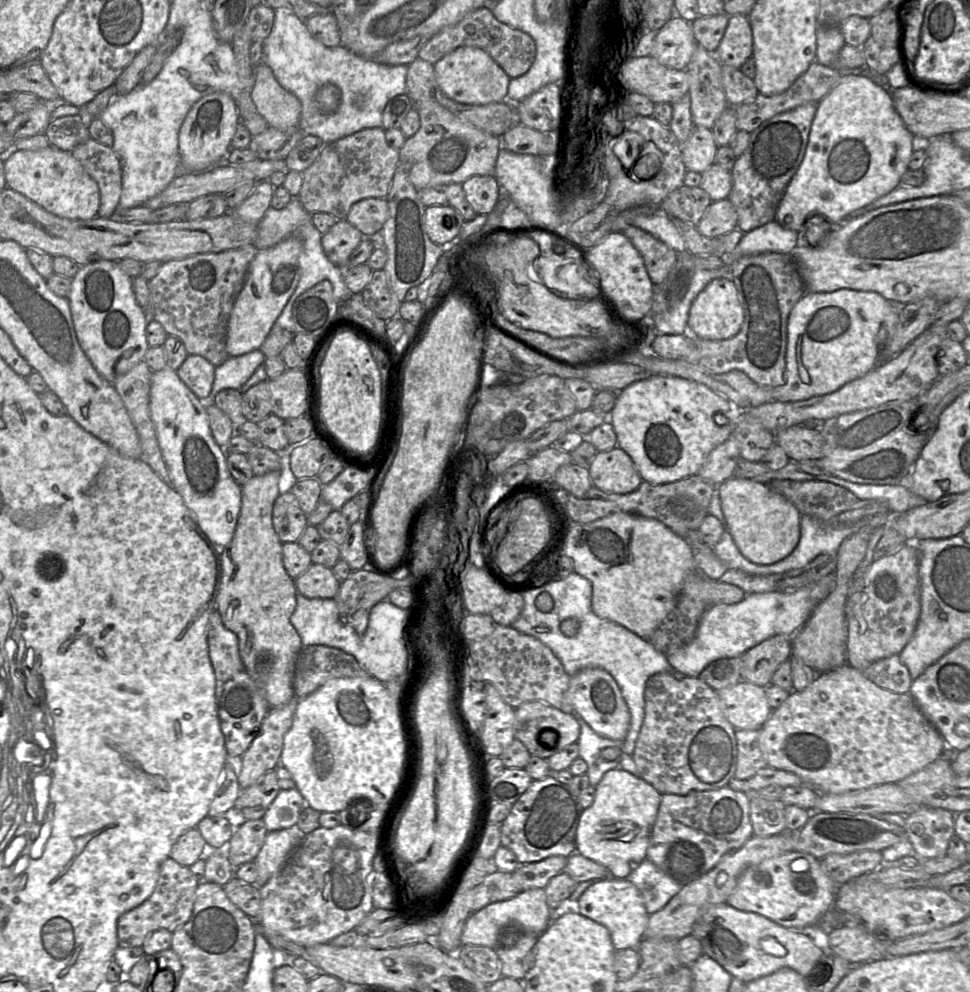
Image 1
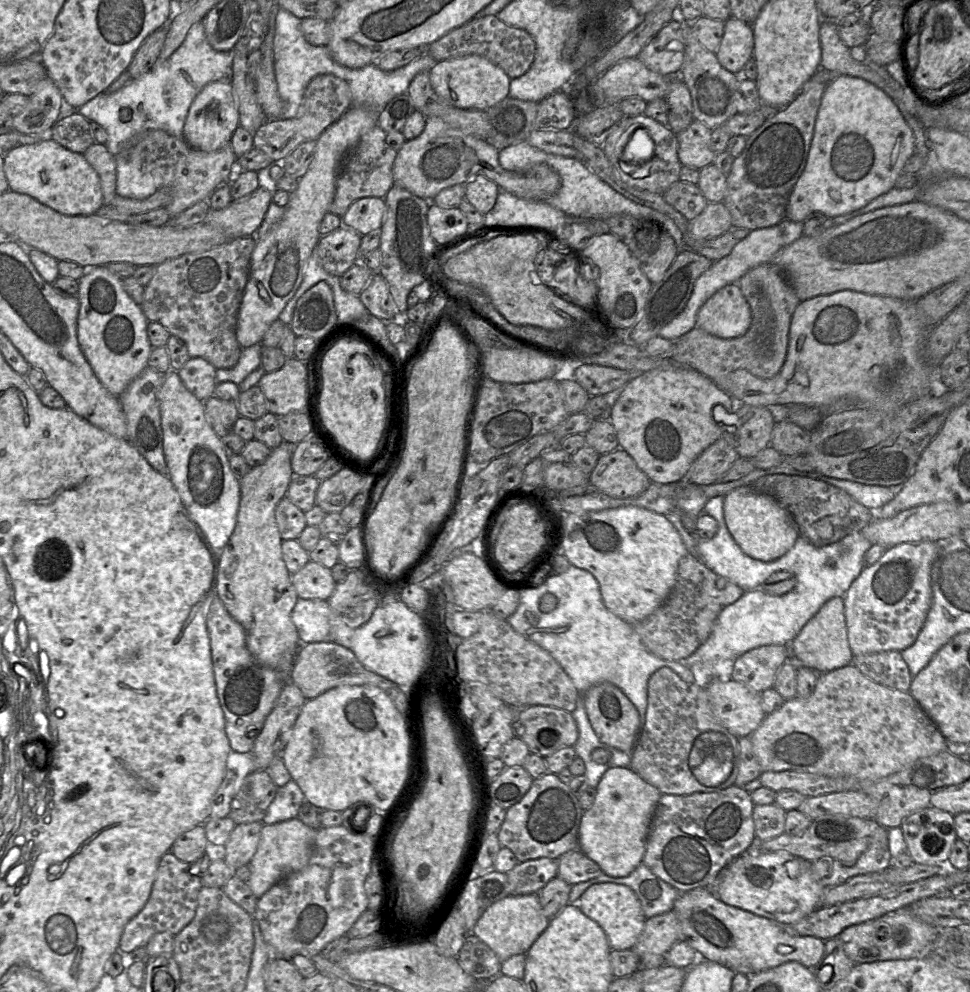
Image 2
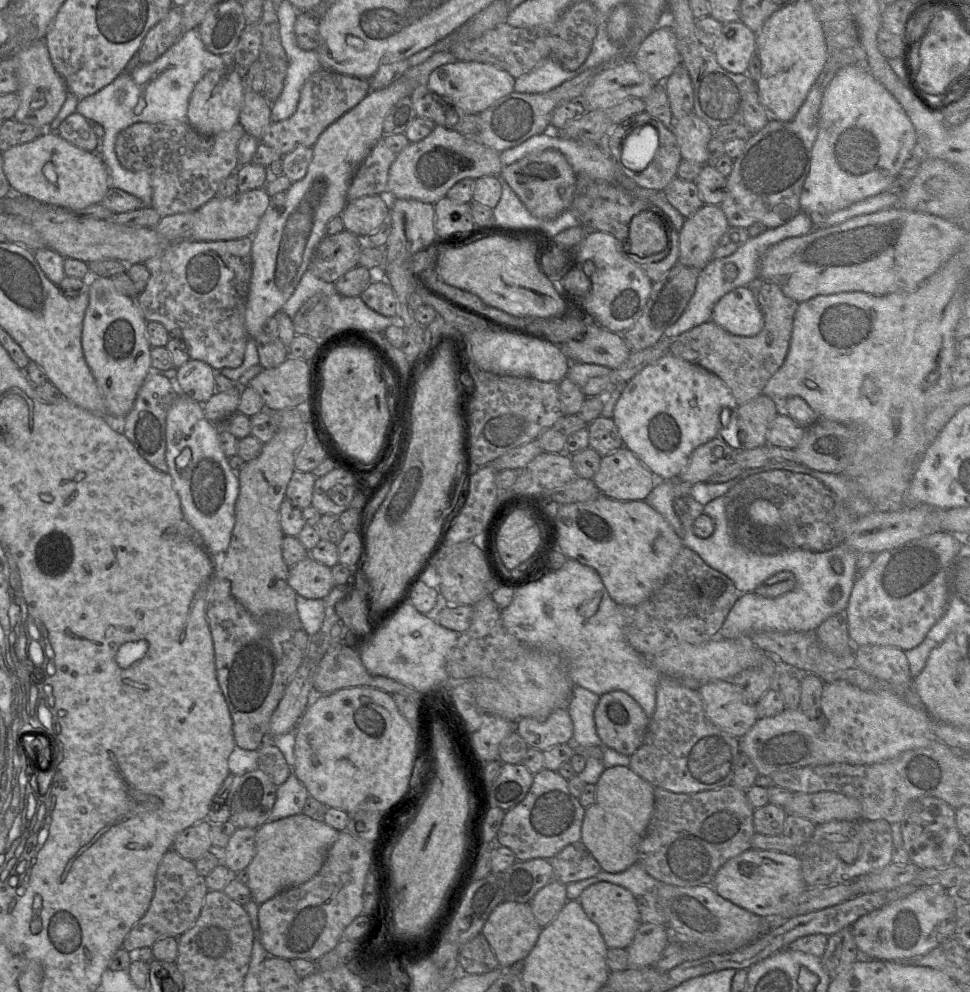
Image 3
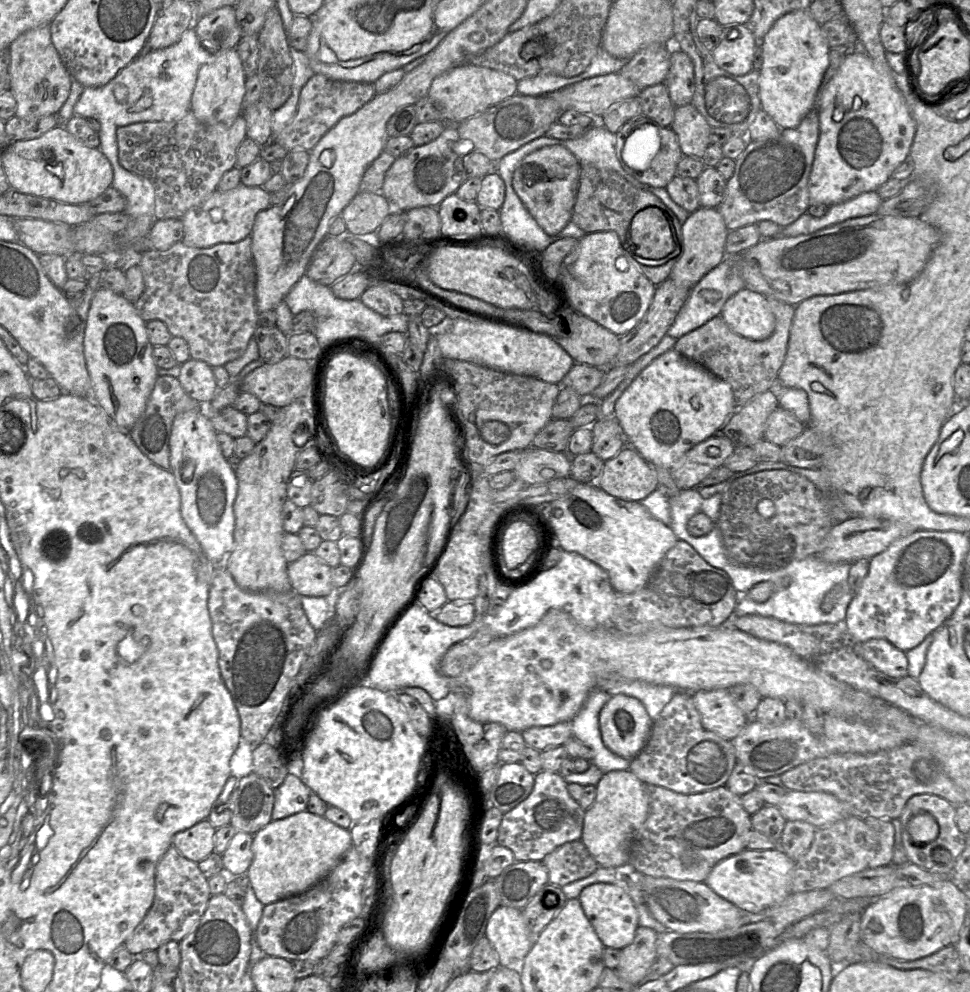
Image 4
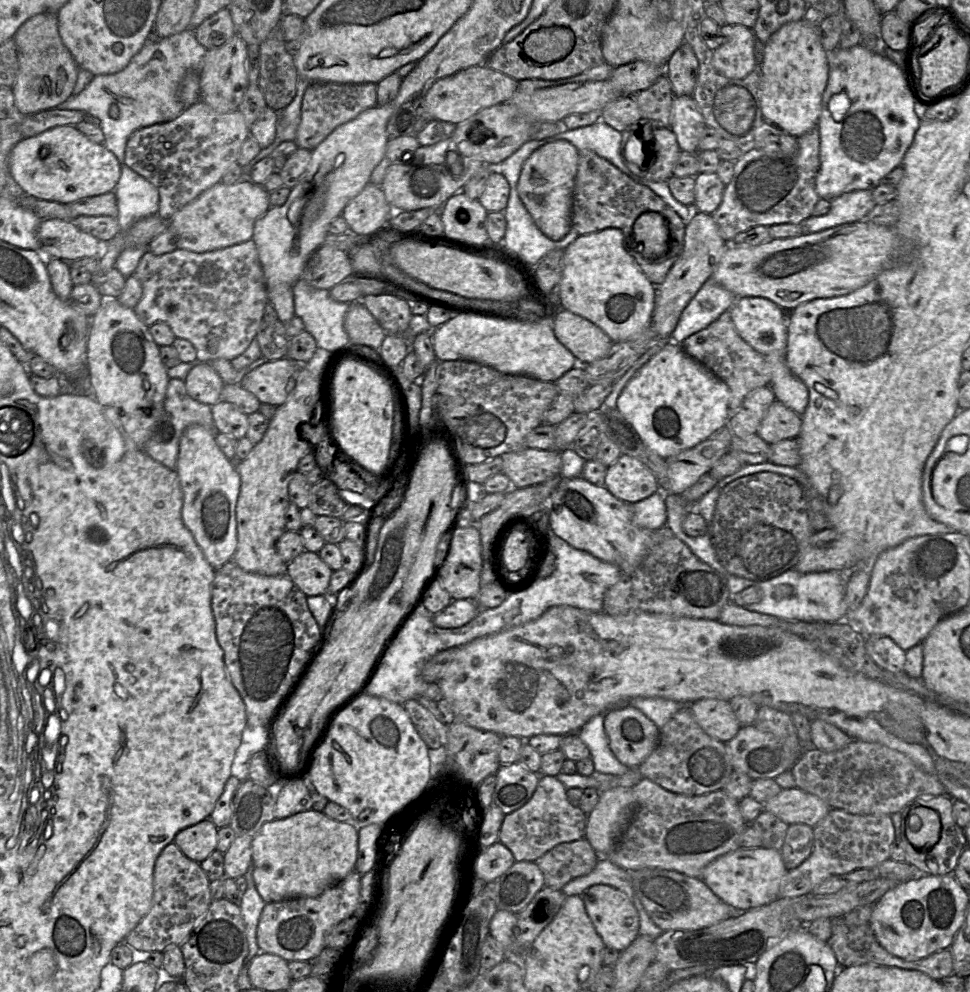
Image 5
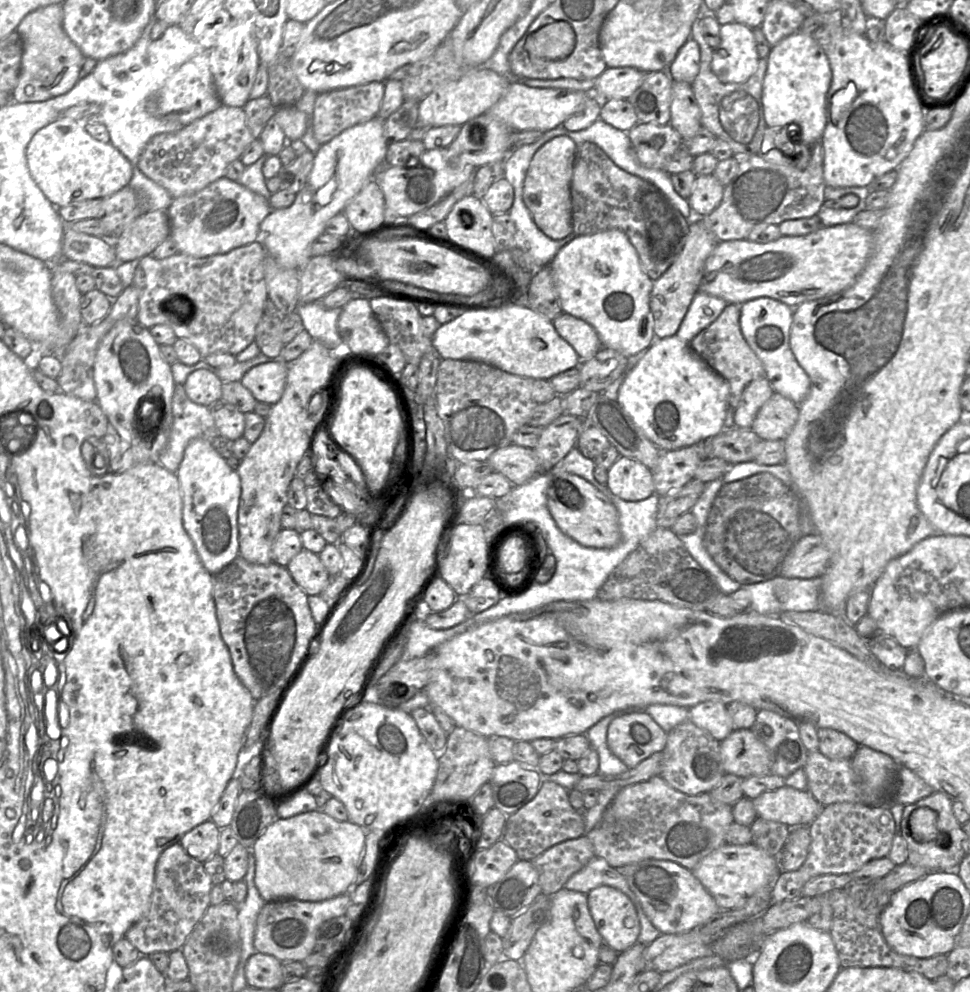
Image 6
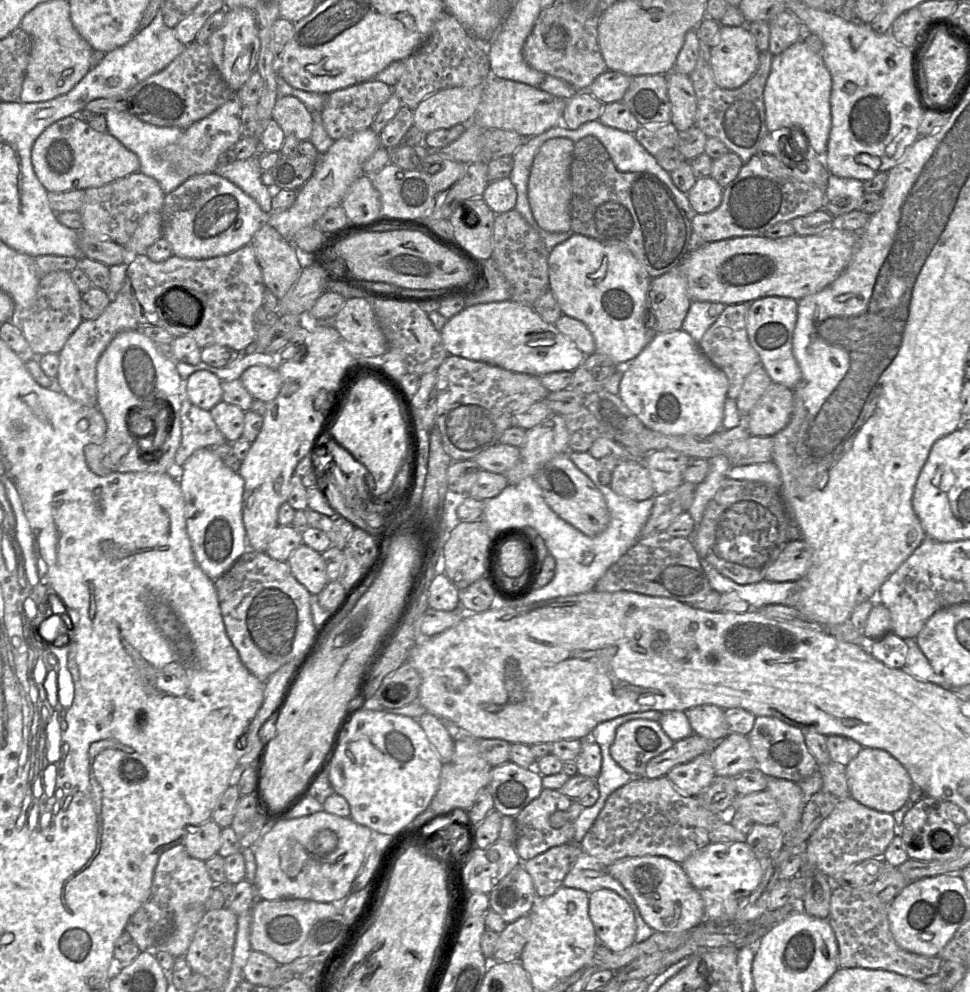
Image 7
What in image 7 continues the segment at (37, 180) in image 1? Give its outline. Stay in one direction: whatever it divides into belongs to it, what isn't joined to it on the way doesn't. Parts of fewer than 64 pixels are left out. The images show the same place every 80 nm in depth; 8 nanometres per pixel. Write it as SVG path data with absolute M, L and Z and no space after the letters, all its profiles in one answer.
M80 115L65 117L47 127L33 144L31 160L37 178L48 192L66 192L101 187L138 171L140 167L139 158L134 152L127 149L110 133L101 133L91 128L89 123Z

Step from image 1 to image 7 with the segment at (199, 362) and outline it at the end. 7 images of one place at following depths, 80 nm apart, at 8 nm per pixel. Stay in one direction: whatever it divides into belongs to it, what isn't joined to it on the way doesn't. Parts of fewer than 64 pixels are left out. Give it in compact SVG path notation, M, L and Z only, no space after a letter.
M197 370L184 382L184 396L201 409L210 410L222 400L222 381L212 372Z

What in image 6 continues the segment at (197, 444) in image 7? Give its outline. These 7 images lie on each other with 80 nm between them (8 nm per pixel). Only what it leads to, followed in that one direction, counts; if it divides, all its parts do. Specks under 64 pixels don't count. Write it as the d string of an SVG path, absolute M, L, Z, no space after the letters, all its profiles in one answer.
M175 384L172 396L172 425L158 463L176 473L188 443L196 438L213 441L219 435L210 407L192 402L182 384Z

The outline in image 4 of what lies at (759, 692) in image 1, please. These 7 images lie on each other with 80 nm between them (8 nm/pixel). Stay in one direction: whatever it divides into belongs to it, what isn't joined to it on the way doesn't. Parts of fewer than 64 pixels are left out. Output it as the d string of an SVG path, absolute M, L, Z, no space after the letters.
M728 689L701 690L692 694L692 698L702 726L724 739L731 741L736 738L750 721L735 704Z

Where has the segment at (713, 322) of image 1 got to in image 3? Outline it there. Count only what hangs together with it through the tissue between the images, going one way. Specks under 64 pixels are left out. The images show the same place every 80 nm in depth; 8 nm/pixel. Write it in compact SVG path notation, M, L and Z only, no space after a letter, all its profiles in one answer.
M748 287L725 294L714 306L711 321L736 336L752 337L764 326L764 316Z

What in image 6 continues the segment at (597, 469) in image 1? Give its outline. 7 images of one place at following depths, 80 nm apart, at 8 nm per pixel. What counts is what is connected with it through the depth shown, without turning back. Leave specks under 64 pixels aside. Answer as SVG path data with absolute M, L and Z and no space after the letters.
M620 456L607 474L607 487L625 501L642 501L655 494L652 471L638 461Z

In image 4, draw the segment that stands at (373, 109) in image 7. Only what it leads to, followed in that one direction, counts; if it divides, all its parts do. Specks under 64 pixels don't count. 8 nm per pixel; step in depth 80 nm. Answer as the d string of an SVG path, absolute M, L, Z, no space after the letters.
M314 74L301 90L297 112L293 120L277 136L273 136L272 134L271 141L281 145L287 149L288 152L295 149L311 151L319 140L335 126L337 122L342 118L355 113L375 95L376 91L371 83L337 81L322 74Z

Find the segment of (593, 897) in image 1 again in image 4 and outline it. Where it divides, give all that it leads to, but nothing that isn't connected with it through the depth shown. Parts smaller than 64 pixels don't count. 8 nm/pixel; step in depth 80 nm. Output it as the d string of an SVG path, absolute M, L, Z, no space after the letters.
M594 883L585 887L578 899L604 947L622 950L633 942L639 927L638 913L631 898L621 888L607 883Z

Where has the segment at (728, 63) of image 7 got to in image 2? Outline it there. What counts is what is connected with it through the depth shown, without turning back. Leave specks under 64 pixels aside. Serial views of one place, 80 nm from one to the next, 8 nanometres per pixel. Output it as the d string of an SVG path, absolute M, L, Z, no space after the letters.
M730 17L725 22L722 40L715 52L719 63L728 71L741 75L745 65L753 57L753 52L752 25Z

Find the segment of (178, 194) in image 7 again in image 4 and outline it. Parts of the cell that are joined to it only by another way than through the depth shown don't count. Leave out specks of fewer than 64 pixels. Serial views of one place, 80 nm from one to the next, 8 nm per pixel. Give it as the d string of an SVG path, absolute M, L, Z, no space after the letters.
M239 184L228 191L214 191L199 206L189 209L180 219L183 223L182 242L193 248L209 248L220 243L235 243L251 235L256 215L271 206L270 193L263 186Z

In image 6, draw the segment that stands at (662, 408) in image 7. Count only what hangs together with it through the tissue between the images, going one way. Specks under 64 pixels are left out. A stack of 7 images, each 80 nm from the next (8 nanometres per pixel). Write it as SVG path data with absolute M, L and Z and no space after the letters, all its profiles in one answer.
M674 335L655 339L625 378L617 401L661 451L674 451L724 431L729 393L728 381L697 356L689 343Z

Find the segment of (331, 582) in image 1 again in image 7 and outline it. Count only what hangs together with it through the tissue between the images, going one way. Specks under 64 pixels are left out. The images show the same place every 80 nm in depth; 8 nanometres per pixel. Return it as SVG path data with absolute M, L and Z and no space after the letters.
M301 544L287 560L291 573L311 595L319 595L328 584L325 564L321 554Z

